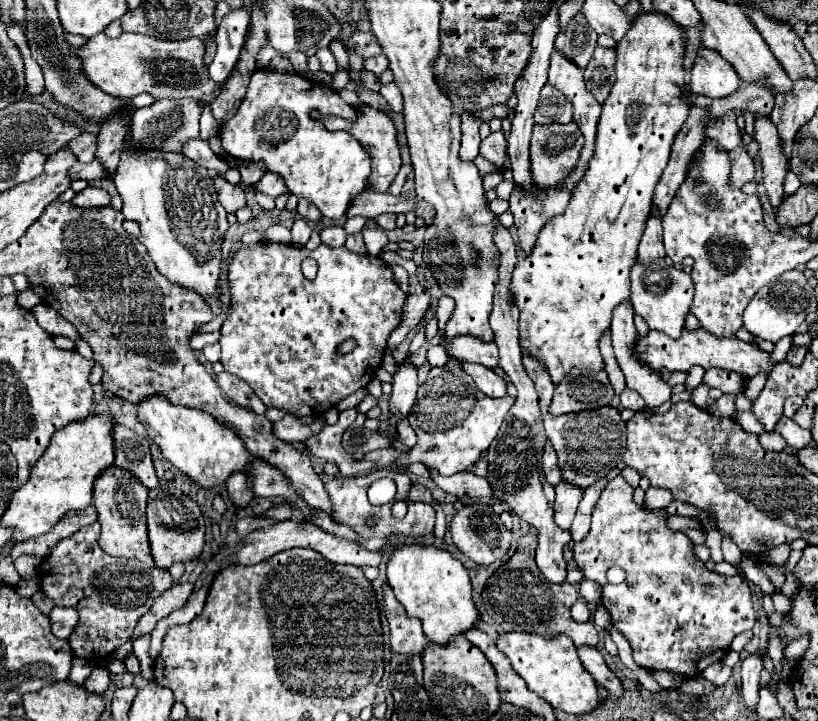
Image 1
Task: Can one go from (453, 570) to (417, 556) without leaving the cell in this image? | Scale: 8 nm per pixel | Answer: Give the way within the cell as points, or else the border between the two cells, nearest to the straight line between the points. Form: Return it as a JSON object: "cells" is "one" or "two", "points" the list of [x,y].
{"cells":"one","points":[[453,569]]}

